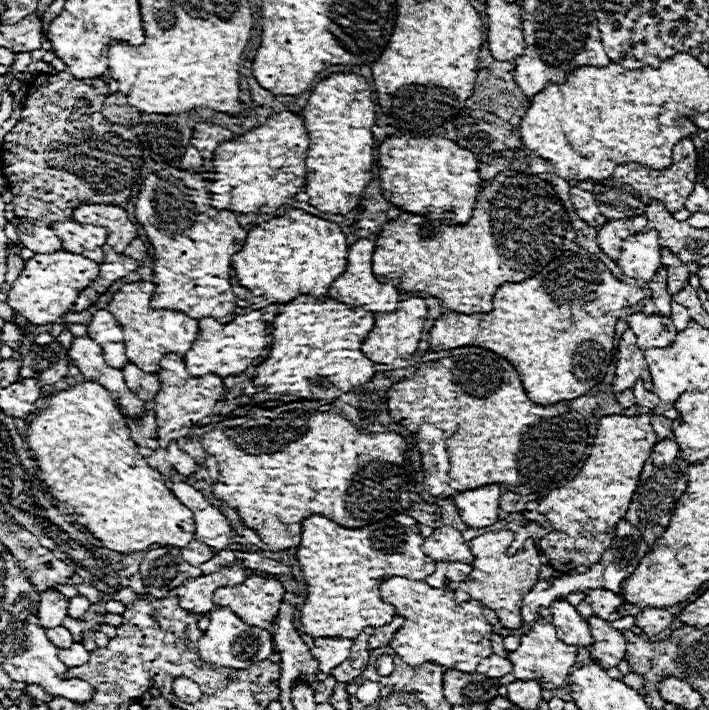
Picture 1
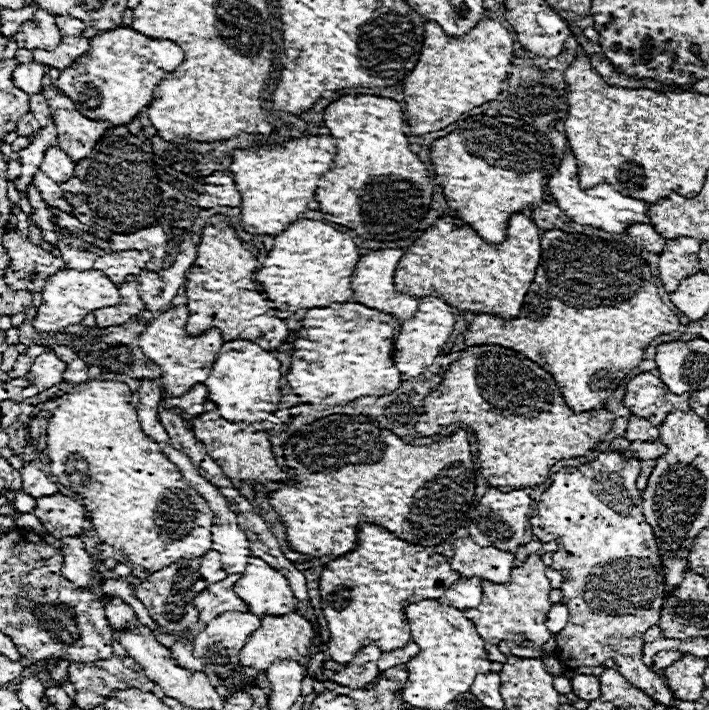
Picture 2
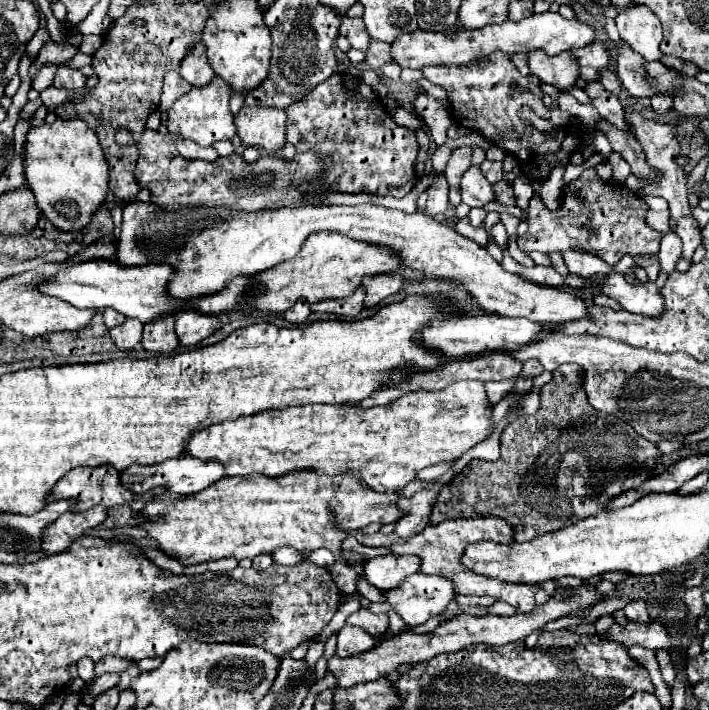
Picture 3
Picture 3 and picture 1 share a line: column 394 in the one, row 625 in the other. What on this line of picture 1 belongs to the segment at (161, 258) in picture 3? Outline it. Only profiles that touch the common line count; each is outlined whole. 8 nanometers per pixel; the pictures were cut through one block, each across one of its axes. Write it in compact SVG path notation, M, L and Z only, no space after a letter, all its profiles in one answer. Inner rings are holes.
M214 606L210 612L210 626L204 632L204 636L198 640L198 654L208 664L238 670L238 668L248 668L256 662L262 662L270 654L274 654L274 640L268 630L258 628L258 626L248 626L230 608Z

